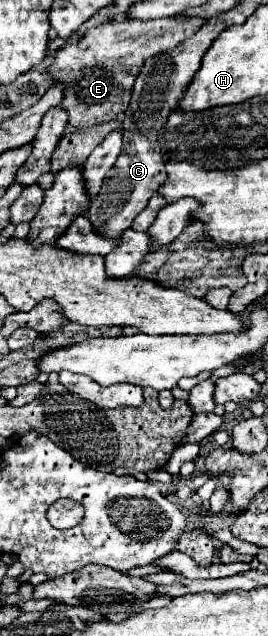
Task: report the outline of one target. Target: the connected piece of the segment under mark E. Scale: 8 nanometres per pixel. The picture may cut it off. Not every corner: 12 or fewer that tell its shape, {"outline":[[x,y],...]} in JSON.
{"outline":[[201,18],[89,28],[47,68],[69,124],[129,106],[143,62],[173,50]]}

